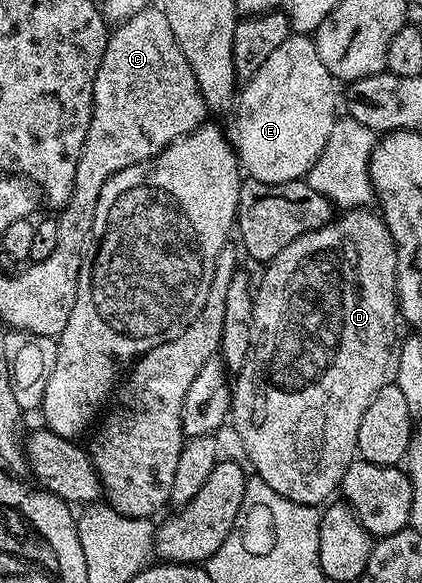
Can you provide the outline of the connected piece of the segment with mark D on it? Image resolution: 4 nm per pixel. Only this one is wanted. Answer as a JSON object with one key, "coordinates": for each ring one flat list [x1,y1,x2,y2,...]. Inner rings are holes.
{"coordinates":[[345,209,342,216,333,217,331,223,314,232,306,232,298,236,278,256,263,267,264,275,254,290,254,328,250,336,250,352,246,364,234,378,232,392,232,413,230,426,236,429,248,458,252,461,255,477,262,479,274,492,278,492,286,500,294,500,298,504,319,507,339,491,342,476,346,476,346,468,357,461,358,428,362,424,362,416,366,408,370,408,370,400,380,391,390,378,390,367,394,362,394,347,397,345,396,322,398,323,398,299,396,296,396,277,398,276,398,252,394,244,394,236,390,236,390,228,383,217,371,209]]}

